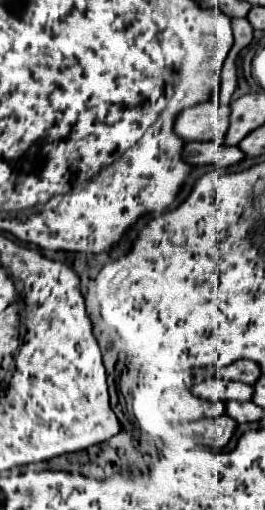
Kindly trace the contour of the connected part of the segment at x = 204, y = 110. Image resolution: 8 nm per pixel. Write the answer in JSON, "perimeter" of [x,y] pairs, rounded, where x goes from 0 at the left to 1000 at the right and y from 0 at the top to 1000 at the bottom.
{"perimeter":[[[758,200],[743,208],[698,212],[660,231],[660,263],[691,275],[804,275],[842,282],[857,259],[857,235],[868,229],[868,210]]]}

